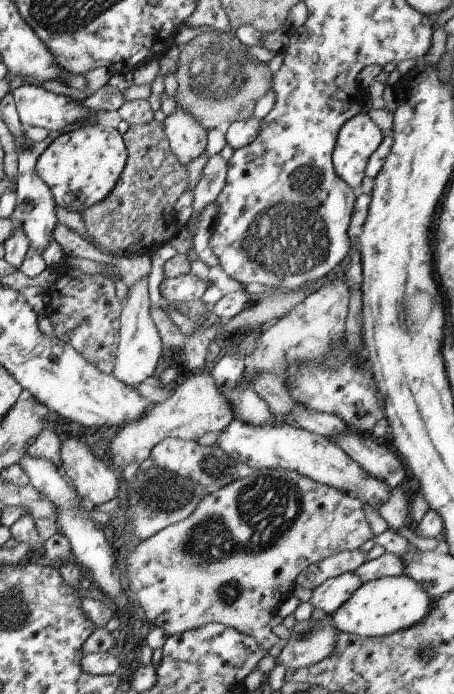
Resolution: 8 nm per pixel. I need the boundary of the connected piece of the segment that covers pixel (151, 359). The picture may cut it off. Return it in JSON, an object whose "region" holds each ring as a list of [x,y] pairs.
{"region":[[[143,276],[128,287],[126,301],[120,310],[119,336],[111,372],[119,382],[133,386],[139,382],[151,381],[157,358],[164,353],[157,326],[152,321],[151,315],[147,297],[147,276]]]}

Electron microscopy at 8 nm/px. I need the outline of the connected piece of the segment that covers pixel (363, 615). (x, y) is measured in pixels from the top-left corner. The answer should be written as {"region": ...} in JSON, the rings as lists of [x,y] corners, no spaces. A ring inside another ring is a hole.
{"region":[[[407,575],[381,577],[377,580],[364,582],[351,596],[333,613],[332,623],[341,633],[354,634],[360,637],[390,635],[405,630],[418,623],[428,613],[433,600]]]}

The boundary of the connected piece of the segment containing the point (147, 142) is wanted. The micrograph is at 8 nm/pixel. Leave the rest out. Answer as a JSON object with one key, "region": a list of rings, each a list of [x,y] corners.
{"region":[[[154,120],[144,125],[129,125],[122,134],[126,148],[126,163],[111,192],[101,201],[91,205],[80,213],[86,232],[95,244],[105,249],[107,258],[110,256],[151,256],[164,243],[168,243],[177,234],[176,214],[173,205],[181,193],[189,186],[186,166],[182,165],[169,148],[164,127]]]}

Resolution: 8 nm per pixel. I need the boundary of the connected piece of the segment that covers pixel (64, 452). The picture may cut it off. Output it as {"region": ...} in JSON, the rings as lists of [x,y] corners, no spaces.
{"region":[[[67,438],[61,441],[59,452],[59,470],[71,480],[81,502],[96,506],[117,496],[117,475],[93,457],[84,442]]]}

